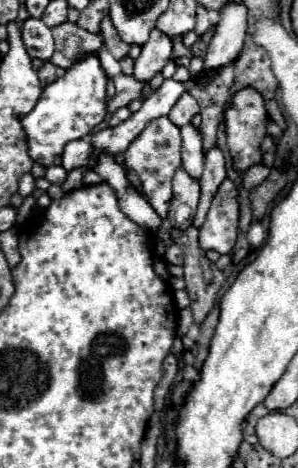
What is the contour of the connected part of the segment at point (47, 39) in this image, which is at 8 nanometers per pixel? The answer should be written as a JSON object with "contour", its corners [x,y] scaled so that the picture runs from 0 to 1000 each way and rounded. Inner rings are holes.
{"contour":[[[87,41],[74,53],[74,83],[87,109],[107,126],[161,130],[181,113],[181,83],[168,58],[154,58],[134,41]]]}

